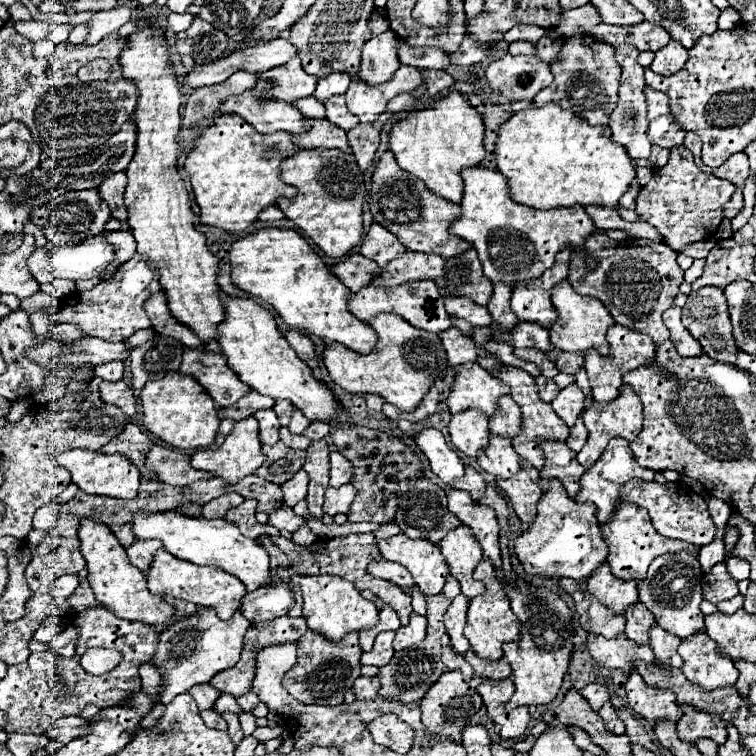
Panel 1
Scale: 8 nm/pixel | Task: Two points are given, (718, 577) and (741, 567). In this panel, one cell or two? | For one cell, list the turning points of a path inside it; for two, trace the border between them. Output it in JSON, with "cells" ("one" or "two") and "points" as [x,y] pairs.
{"cells":"two","points":[[725,562],[729,574],[733,578],[735,578],[735,580],[738,581]]}

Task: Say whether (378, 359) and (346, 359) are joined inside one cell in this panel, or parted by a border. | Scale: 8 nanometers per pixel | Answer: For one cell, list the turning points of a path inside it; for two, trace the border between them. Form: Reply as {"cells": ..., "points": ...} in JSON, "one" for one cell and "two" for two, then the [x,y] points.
{"cells":"one","points":[[361,371]]}

